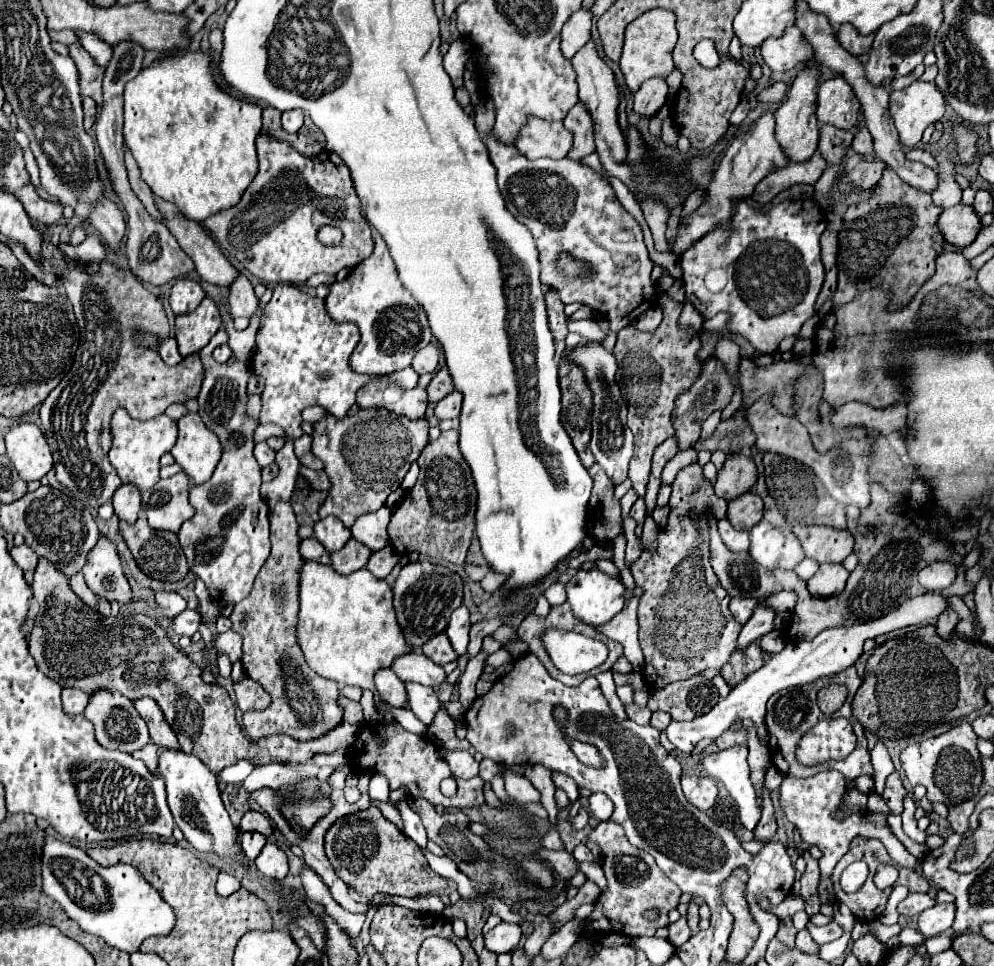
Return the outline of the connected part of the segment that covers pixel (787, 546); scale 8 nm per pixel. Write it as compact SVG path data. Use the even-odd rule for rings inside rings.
M762 520L750 530L750 556L768 570L794 570L804 558L804 550L790 530Z

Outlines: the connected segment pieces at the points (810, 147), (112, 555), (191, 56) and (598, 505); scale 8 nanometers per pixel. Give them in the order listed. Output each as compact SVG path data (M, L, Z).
M814 62L804 68L796 80L792 82L790 92L786 94L786 100L776 110L776 140L788 156L790 162L806 162L812 158L818 146L818 120L816 120L816 88L818 88L820 72L816 70Z
M100 536L96 542L96 548L88 552L88 560L82 572L84 572L86 584L98 596L106 598L108 602L116 600L120 606L130 602L132 590L122 572L118 550L106 536Z
M206 52L170 54L146 66L124 90L124 144L140 168L140 178L158 198L174 202L186 218L196 222L240 200L258 172L254 140L262 130L262 106L222 92L210 66L212 58Z
M598 464L590 466L588 474L594 480L588 506L588 534L600 544L614 544L614 540L624 534L620 500L614 496L612 480Z

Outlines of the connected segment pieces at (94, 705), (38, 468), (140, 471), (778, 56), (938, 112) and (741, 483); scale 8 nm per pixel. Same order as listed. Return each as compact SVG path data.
M98 690L90 696L90 704L84 712L84 716L94 724L96 728L96 740L108 748L108 750L122 750L122 752L136 752L142 750L150 742L148 726L136 712L132 700L124 698L120 692L108 692Z
M18 424L6 434L6 456L26 482L42 480L52 468L52 452L42 430L32 424Z
M119 408L112 416L111 434L114 436L112 450L108 454L112 466L116 468L122 482L136 484L140 490L152 488L160 478L160 456L170 452L178 438L178 426L176 420L170 420L168 416L158 416L156 420L138 422L132 419L125 409Z
M792 26L782 38L766 40L762 44L762 58L772 70L786 72L814 60L814 48L804 40L802 32Z
M912 82L904 90L890 94L890 118L898 128L900 142L914 148L924 130L944 116L944 96L930 82Z
M732 452L728 454L724 466L718 470L714 494L730 502L748 492L756 484L756 478L758 474L752 456L746 456L744 452Z

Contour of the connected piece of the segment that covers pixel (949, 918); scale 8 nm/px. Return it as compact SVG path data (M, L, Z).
M936 904L928 910L924 910L920 916L918 916L918 932L924 936L924 938L932 938L932 936L938 936L946 930L950 930L952 922L954 922L954 904Z

